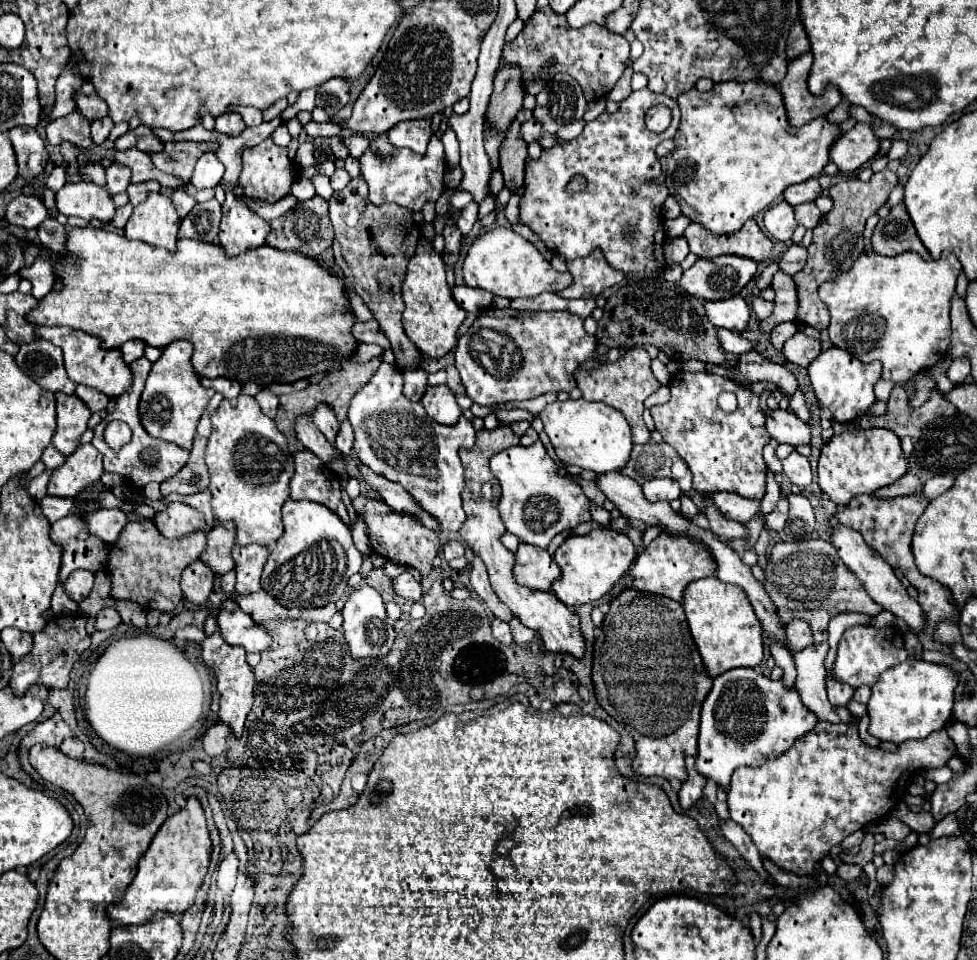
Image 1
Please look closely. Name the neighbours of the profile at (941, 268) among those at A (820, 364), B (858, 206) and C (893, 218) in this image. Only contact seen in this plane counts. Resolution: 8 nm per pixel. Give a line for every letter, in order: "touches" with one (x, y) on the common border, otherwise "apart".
A: touches (858, 358)
B: touches (831, 280)
C: touches (900, 253)

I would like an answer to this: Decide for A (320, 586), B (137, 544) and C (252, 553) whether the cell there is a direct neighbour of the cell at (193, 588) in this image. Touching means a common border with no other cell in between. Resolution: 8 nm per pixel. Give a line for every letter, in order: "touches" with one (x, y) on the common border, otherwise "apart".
A: apart
B: touches (181, 576)
C: apart

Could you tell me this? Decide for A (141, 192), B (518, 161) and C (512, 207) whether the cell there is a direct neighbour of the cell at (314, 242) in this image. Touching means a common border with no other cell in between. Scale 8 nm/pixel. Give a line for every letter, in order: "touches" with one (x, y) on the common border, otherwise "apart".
A: apart
B: apart
C: apart

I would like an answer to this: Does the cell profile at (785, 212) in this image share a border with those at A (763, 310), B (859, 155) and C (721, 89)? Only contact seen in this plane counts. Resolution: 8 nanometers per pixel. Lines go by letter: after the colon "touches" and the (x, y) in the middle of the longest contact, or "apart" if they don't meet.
A: apart
B: apart
C: touches (772, 203)

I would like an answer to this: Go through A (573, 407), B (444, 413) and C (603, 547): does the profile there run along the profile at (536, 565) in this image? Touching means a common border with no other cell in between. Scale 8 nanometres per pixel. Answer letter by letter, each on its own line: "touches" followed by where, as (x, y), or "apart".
A: apart
B: apart
C: touches (560, 573)

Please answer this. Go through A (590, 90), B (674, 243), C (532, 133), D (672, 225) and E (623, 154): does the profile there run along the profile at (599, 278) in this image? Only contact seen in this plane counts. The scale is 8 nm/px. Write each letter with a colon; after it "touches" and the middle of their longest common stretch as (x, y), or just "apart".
A: apart
B: apart
C: apart
D: apart
E: touches (604, 258)

